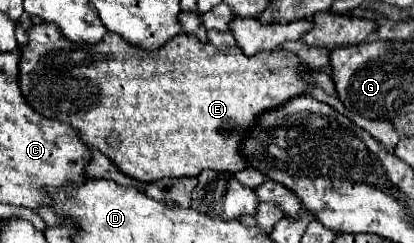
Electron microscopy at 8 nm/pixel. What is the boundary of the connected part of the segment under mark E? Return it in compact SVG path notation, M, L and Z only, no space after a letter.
M40 23L40 25L30 27L28 37L30 37L30 43L26 47L22 47L22 59L20 59L20 89L22 89L22 95L26 97L26 101L38 113L46 115L48 119L66 121L68 125L78 129L80 137L90 147L104 153L122 173L126 173L142 183L154 183L164 177L198 177L204 169L230 171L230 173L238 173L238 171L246 169L248 163L246 163L246 159L242 159L240 147L242 147L246 135L250 135L250 127L254 125L254 119L258 119L258 115L262 115L262 111L270 111L270 107L282 107L282 103L286 103L298 95L306 95L306 91L310 89L310 83L304 79L306 65L298 57L294 57L294 53L284 51L284 49L262 51L262 53L256 53L254 57L248 57L248 55L244 55L244 51L240 47L230 47L230 49L222 51L210 43L200 43L198 37L194 37L194 35L180 33L180 37L174 37L172 41L168 41L164 49L146 51L142 47L134 47L132 43L126 43L126 39L122 39L118 33L112 33L112 31L108 31L100 43L90 45L90 43L68 41L58 31L58 27L54 27L50 23Z

